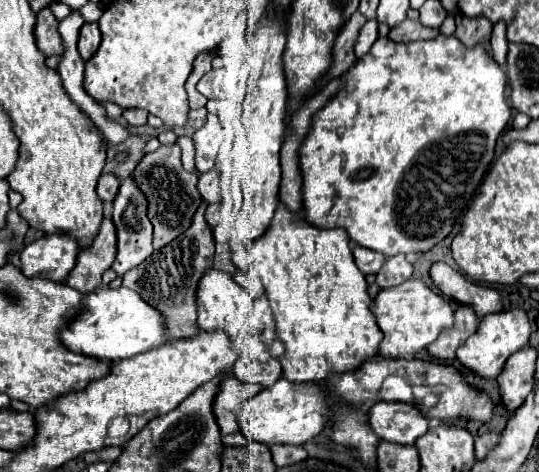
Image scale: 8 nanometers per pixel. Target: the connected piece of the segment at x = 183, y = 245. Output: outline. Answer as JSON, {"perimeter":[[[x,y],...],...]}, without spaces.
{"perimeter":[[[206,202],[196,210],[190,228],[178,236],[174,242],[166,244],[160,250],[154,250],[150,258],[146,258],[140,266],[132,268],[122,276],[122,286],[138,292],[146,302],[154,304],[162,316],[166,316],[166,328],[170,328],[170,340],[182,340],[182,338],[194,338],[200,328],[196,326],[196,290],[200,278],[212,268],[214,258],[214,238],[212,230],[206,228],[204,220]]]}

